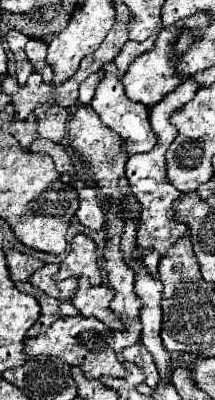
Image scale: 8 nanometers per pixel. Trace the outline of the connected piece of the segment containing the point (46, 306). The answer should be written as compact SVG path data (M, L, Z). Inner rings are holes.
M18 282L16 288L20 292L26 292L26 294L34 294L42 312L40 312L40 318L36 320L36 324L28 330L28 336L34 336L34 334L40 334L42 330L46 330L52 322L56 322L58 318L64 318L64 316L76 316L76 310L72 306L70 300L58 300L58 298L50 298L46 294L42 294L38 288L34 288L30 282Z

